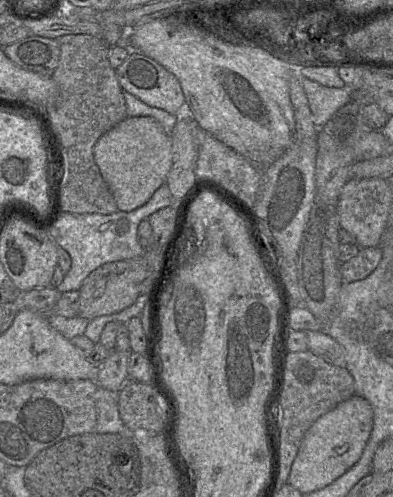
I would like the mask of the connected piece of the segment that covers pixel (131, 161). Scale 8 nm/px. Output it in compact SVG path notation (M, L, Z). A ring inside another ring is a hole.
M126 117L96 142L94 160L117 208L129 212L145 204L164 183L172 167L172 139L152 117Z

